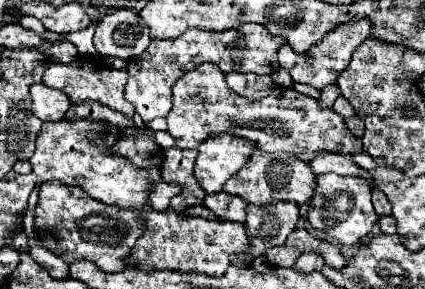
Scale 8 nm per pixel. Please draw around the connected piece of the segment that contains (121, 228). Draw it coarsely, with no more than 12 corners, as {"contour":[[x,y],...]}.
{"contour":[[44,182],[34,232],[68,264],[120,272],[144,234],[134,210]]}

